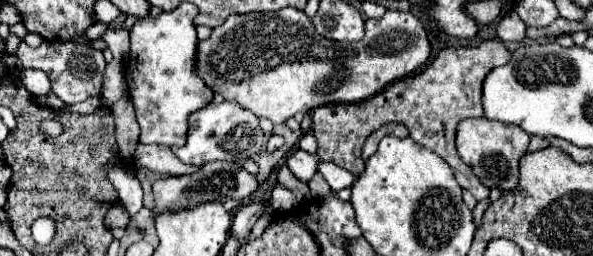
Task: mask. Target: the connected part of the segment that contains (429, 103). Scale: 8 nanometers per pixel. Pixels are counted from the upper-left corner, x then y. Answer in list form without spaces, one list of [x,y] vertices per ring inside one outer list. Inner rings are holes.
[[[500,38],[486,40],[476,48],[444,48],[422,72],[396,80],[382,92],[358,104],[326,104],[312,110],[312,132],[318,140],[316,154],[324,162],[334,162],[354,176],[360,176],[364,170],[362,146],[370,132],[388,122],[402,122],[410,130],[412,140],[436,152],[452,168],[462,188],[468,188],[478,202],[486,200],[490,196],[490,188],[484,188],[468,164],[460,160],[454,146],[454,134],[460,120],[482,116],[482,82],[492,68],[508,64],[510,56],[512,52]]]

